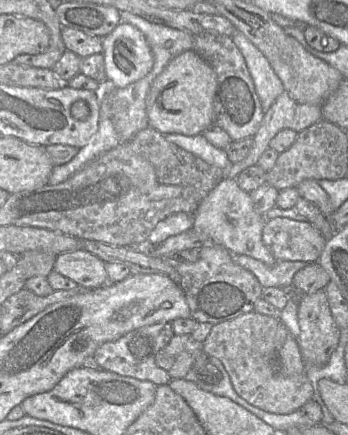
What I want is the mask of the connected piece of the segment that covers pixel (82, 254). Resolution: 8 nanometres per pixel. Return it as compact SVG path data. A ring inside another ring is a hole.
M83 249L64 252L57 255L54 270L75 281L81 288L96 289L108 282L106 263L96 255Z

